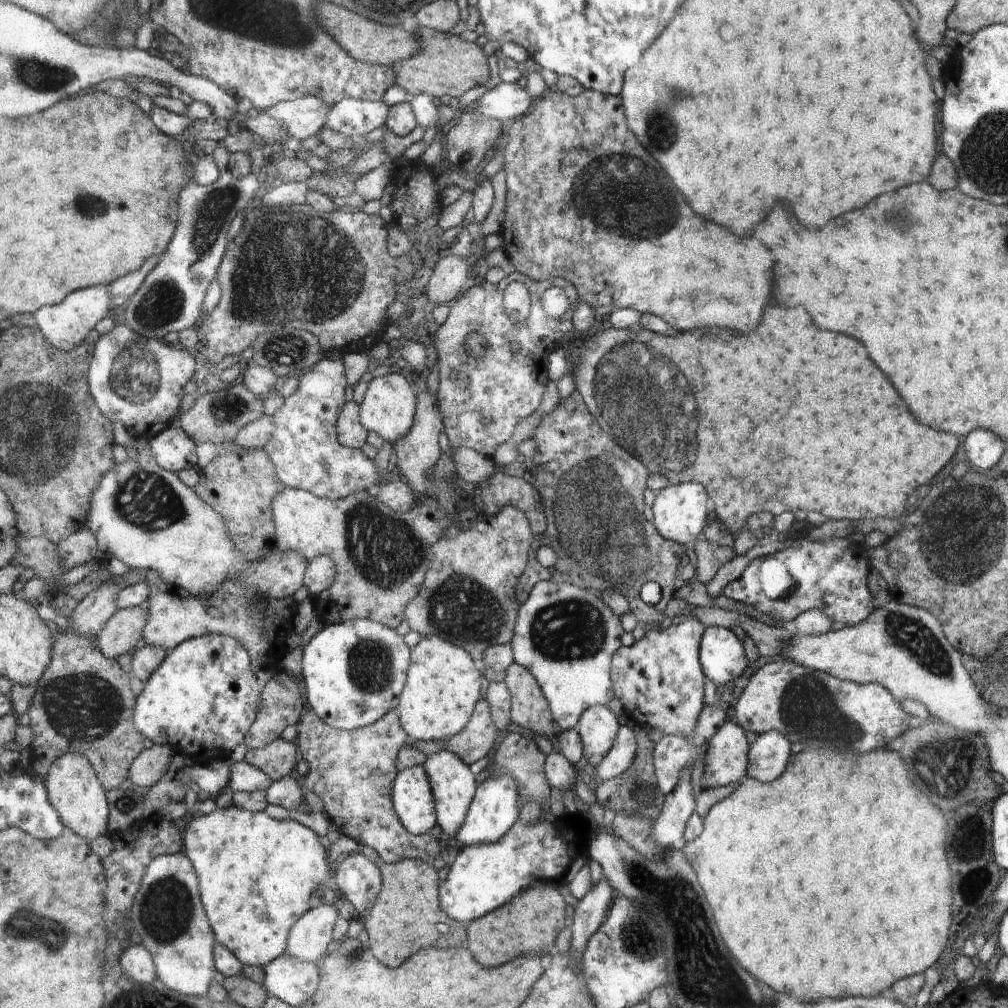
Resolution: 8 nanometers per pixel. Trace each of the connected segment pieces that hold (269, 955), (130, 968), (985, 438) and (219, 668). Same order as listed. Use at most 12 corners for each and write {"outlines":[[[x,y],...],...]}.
{"outlines":[[[236,805],[184,835],[218,943],[270,965],[330,880],[318,836]],[[143,943],[127,948],[121,966],[138,984],[159,979],[154,956]],[[986,428],[964,437],[971,470],[992,470],[1007,444]],[[192,638],[138,698],[154,744],[232,758],[260,686],[237,638]]]}

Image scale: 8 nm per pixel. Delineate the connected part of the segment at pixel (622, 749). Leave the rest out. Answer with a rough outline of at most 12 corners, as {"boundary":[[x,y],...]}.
{"boundary":[[627,726],[596,766],[603,781],[626,772],[636,756],[636,736]]}

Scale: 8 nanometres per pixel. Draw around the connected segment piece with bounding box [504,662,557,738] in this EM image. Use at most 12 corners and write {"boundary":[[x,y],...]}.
{"boundary":[[512,662],[510,722],[552,738],[557,728],[535,676]]}

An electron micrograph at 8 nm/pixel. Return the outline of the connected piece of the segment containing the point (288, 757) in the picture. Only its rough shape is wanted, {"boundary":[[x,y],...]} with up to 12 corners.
{"boundary":[[276,738],[245,762],[278,781],[297,766],[296,743]]}

